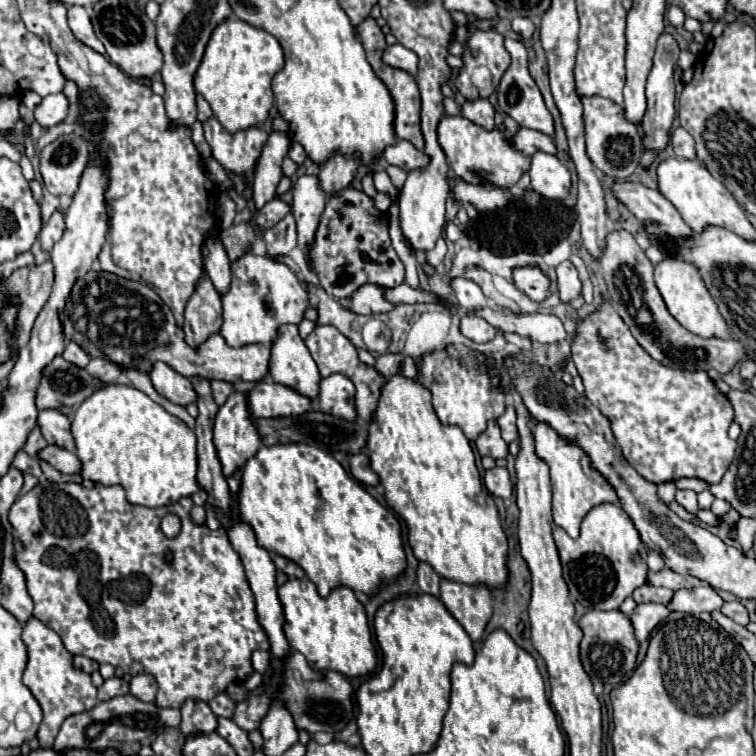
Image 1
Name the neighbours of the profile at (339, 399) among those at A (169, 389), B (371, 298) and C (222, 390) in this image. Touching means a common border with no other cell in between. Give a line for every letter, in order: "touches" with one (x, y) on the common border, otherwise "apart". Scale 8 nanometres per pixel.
A: apart
B: apart
C: apart

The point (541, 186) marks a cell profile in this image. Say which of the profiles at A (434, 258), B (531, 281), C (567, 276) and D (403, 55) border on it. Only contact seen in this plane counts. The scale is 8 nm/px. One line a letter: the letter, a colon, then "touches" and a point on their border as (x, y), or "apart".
A: apart
B: apart
C: apart
D: apart

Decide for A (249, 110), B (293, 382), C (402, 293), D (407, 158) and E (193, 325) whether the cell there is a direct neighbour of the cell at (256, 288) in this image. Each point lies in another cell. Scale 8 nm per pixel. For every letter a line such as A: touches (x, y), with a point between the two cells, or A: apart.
A: apart
B: touches (279, 327)
C: apart
D: apart
E: touches (222, 314)

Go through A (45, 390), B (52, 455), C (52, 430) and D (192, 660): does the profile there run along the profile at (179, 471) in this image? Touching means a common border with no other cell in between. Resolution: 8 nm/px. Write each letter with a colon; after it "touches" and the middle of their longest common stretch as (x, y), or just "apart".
A: touches (90, 394)
B: touches (78, 461)
C: touches (72, 435)
D: touches (138, 504)

